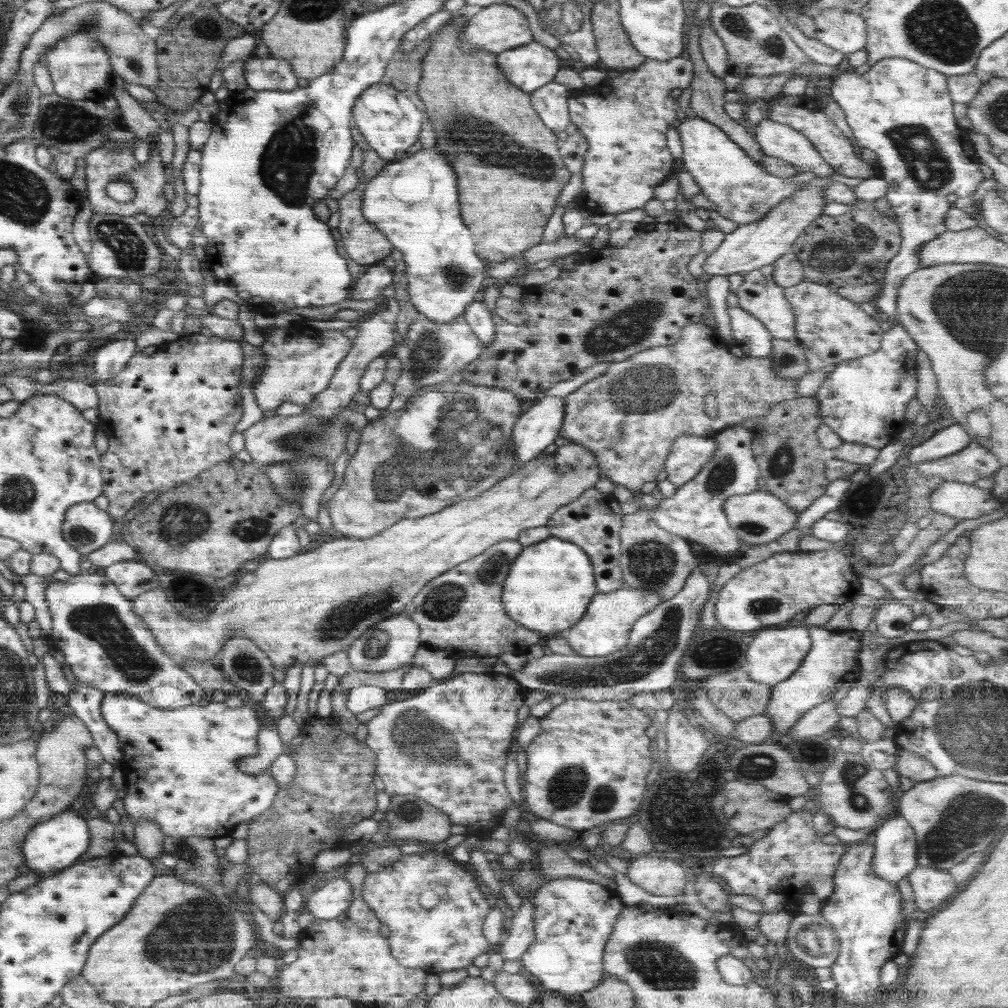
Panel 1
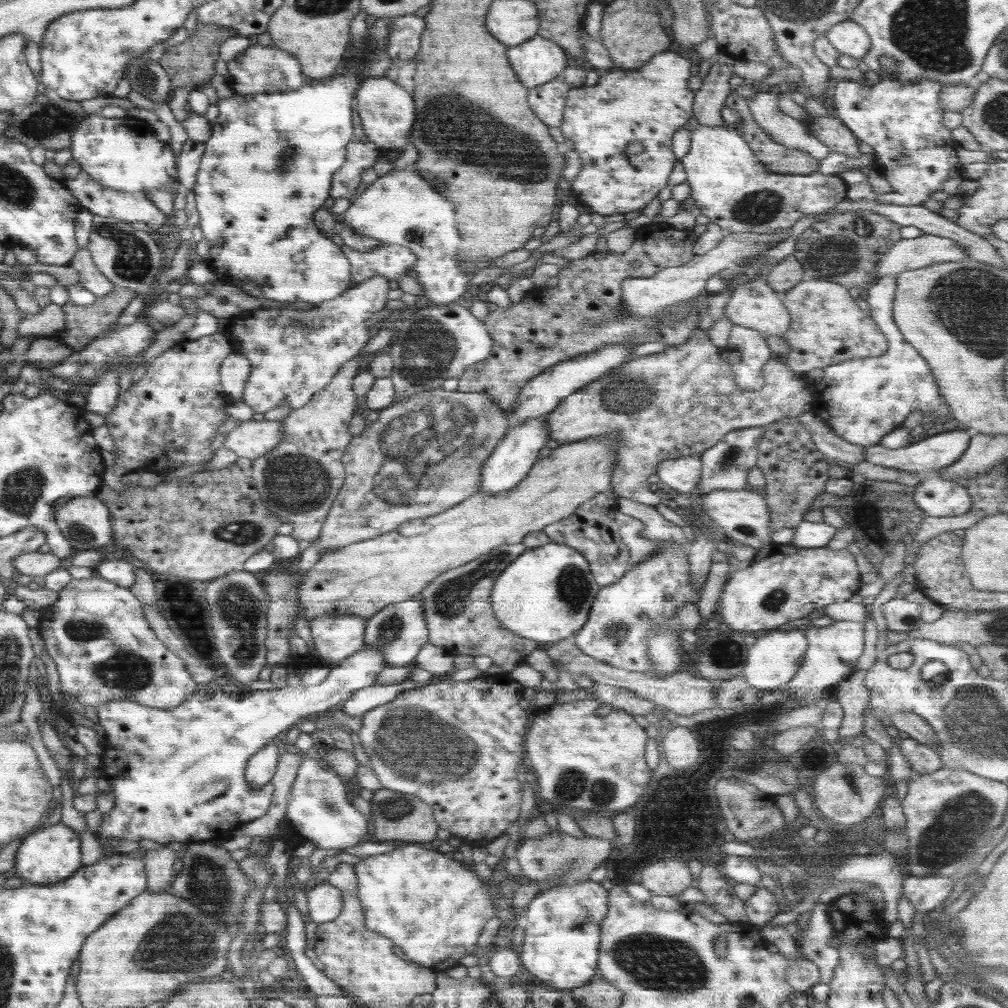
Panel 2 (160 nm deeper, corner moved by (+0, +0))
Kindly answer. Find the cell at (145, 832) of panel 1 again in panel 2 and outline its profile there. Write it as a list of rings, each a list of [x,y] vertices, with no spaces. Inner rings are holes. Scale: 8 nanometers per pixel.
[[[170,847],[147,851],[143,857],[147,871],[147,890],[150,892],[163,892],[170,889],[175,878],[172,867],[176,862],[177,852]]]

